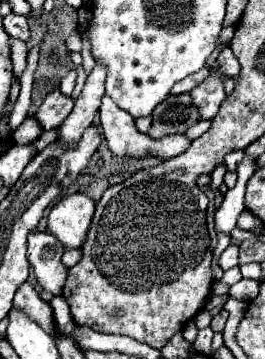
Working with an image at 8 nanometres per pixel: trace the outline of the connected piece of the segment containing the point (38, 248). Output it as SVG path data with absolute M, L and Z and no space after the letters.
M31 232L27 260L35 270L37 282L51 294L61 294L67 268L61 264L61 242L49 232Z

